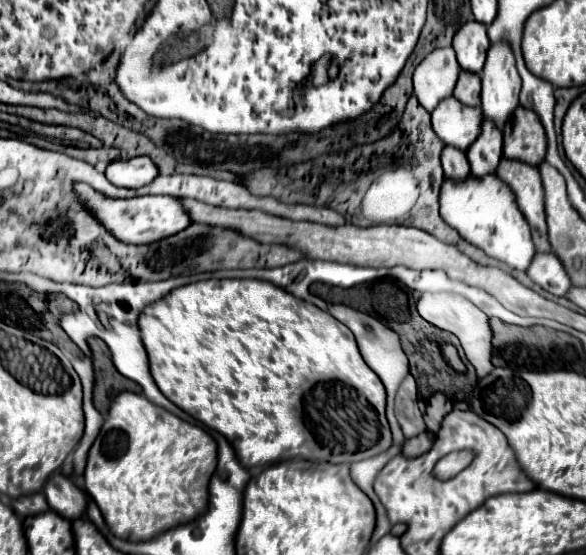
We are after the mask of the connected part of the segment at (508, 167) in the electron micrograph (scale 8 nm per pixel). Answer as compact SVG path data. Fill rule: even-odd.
M501 157L497 175L513 189L517 197L517 205L531 227L535 249L541 253L551 253L547 241L545 211L543 211L543 185L537 167L527 165L523 161Z

